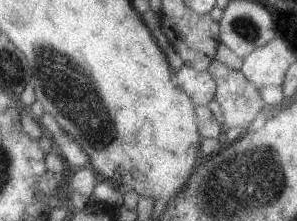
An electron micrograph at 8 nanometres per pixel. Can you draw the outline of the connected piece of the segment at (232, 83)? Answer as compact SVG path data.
M216 60L209 65L208 73L216 84L214 99L223 113L224 130L240 128L244 134L267 107L257 87L240 70L230 69Z

